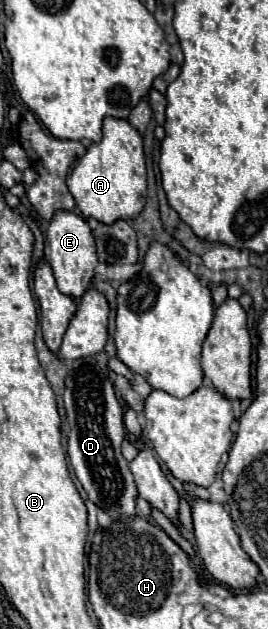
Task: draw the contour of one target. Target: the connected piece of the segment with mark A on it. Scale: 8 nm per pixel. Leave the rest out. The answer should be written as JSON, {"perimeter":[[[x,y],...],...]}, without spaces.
{"perimeter":[[[105,118],[103,140],[87,148],[87,154],[67,176],[67,188],[73,194],[81,216],[87,220],[95,218],[109,226],[117,220],[135,218],[143,210],[147,194],[143,140],[139,132],[127,120]]]}

